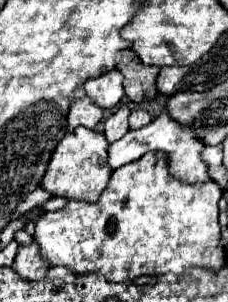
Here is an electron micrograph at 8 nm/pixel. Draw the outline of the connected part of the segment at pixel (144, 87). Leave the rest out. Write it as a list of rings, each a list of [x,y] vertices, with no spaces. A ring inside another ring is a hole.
[[[123,50],[121,54],[127,60],[119,62],[117,68],[125,76],[123,86],[125,86],[125,94],[129,96],[129,100],[133,100],[137,104],[153,100],[159,94],[157,84],[155,84],[159,68],[157,66],[145,66],[143,62],[139,62],[139,58],[133,50]]]

